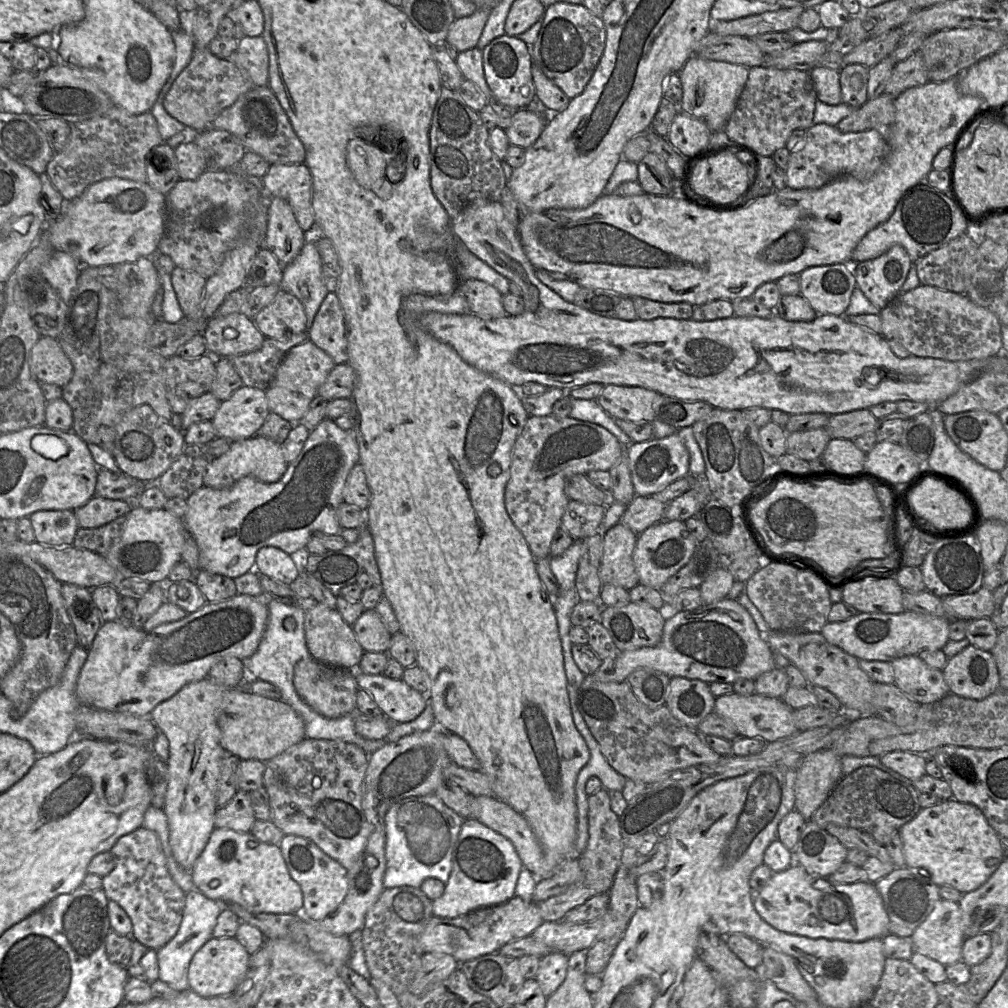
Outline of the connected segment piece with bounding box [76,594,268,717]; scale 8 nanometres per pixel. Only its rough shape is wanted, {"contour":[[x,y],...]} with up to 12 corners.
{"contour":[[265,598],[151,632],[104,622],[82,706],[149,717],[223,658],[254,654]]}

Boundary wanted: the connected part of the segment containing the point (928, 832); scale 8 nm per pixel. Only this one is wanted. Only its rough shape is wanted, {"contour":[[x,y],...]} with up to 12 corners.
{"contour":[[953,798],[898,833],[905,865],[963,895],[1007,851],[982,811]]}

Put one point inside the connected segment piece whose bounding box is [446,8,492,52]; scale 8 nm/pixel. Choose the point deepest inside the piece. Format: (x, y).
(464, 33)

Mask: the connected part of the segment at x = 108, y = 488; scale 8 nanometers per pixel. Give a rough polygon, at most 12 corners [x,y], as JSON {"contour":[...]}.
{"contour":[[99,468],[95,496],[135,501],[145,482]]}

